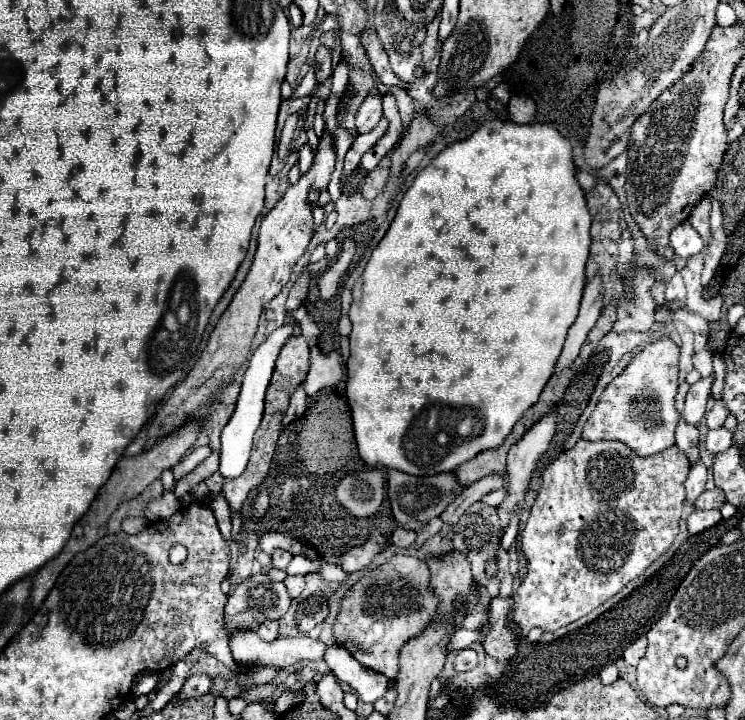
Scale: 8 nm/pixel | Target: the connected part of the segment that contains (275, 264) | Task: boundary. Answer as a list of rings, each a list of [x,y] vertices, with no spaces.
[[[326,128],[324,134],[320,136],[310,170],[304,172],[294,186],[288,186],[286,194],[264,216],[264,220],[260,224],[260,232],[258,232],[258,250],[256,250],[256,256],[254,256],[254,262],[252,262],[252,268],[250,268],[246,280],[242,282],[240,290],[232,298],[230,306],[220,316],[216,328],[212,330],[212,334],[208,338],[206,350],[202,352],[202,356],[198,358],[198,362],[194,364],[190,374],[172,390],[170,398],[158,408],[156,418],[152,420],[152,424],[146,430],[144,452],[146,452],[146,448],[150,448],[150,444],[156,444],[162,436],[170,436],[170,432],[174,432],[174,428],[182,428],[182,424],[186,424],[186,420],[192,420],[200,408],[214,404],[218,400],[218,396],[228,388],[228,384],[234,382],[236,372],[240,370],[240,366],[244,364],[244,360],[250,354],[252,340],[254,340],[258,320],[260,320],[264,306],[274,296],[278,296],[280,290],[286,286],[286,282],[290,280],[292,266],[306,252],[306,248],[314,236],[314,218],[312,218],[312,204],[308,200],[308,194],[310,194],[310,190],[316,190],[316,192],[326,190],[326,186],[332,178],[334,166],[336,166],[334,134]]]

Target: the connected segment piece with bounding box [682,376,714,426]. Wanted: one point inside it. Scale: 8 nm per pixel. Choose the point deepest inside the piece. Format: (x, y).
(697, 399)

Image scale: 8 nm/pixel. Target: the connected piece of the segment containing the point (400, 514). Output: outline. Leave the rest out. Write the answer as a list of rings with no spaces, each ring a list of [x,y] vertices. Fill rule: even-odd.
[[[388,470],[388,500],[392,514],[400,526],[408,522],[424,522],[428,524],[436,516],[440,516],[446,506],[462,492],[462,486],[456,482],[452,474],[434,474],[434,476],[410,476],[398,470]]]

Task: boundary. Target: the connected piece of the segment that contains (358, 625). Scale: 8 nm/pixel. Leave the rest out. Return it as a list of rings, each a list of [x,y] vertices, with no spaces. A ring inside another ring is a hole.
[[[394,554],[386,564],[364,574],[340,600],[332,626],[336,642],[350,650],[362,666],[394,680],[398,674],[400,648],[418,636],[436,612],[438,598],[430,594],[428,580],[430,572],[426,562],[406,554]]]

